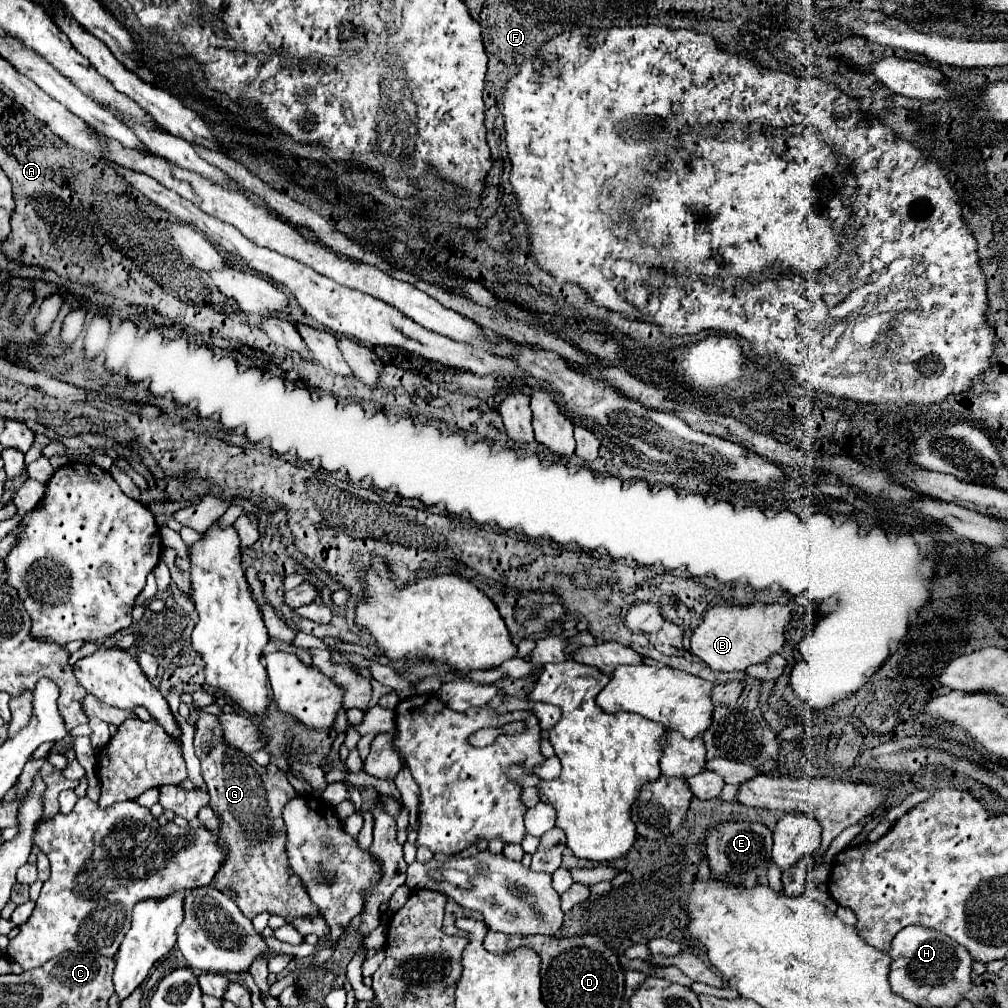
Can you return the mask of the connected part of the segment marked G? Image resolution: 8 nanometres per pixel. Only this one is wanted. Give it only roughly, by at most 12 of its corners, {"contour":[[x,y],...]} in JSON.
{"contour":[[199,713],[195,755],[231,857],[215,887],[247,919],[319,913],[287,861],[299,795]]}

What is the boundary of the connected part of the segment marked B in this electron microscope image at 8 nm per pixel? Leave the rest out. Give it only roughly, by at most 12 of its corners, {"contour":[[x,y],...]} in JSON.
{"contour":[[791,603],[715,605],[691,651],[715,671],[765,663]]}

